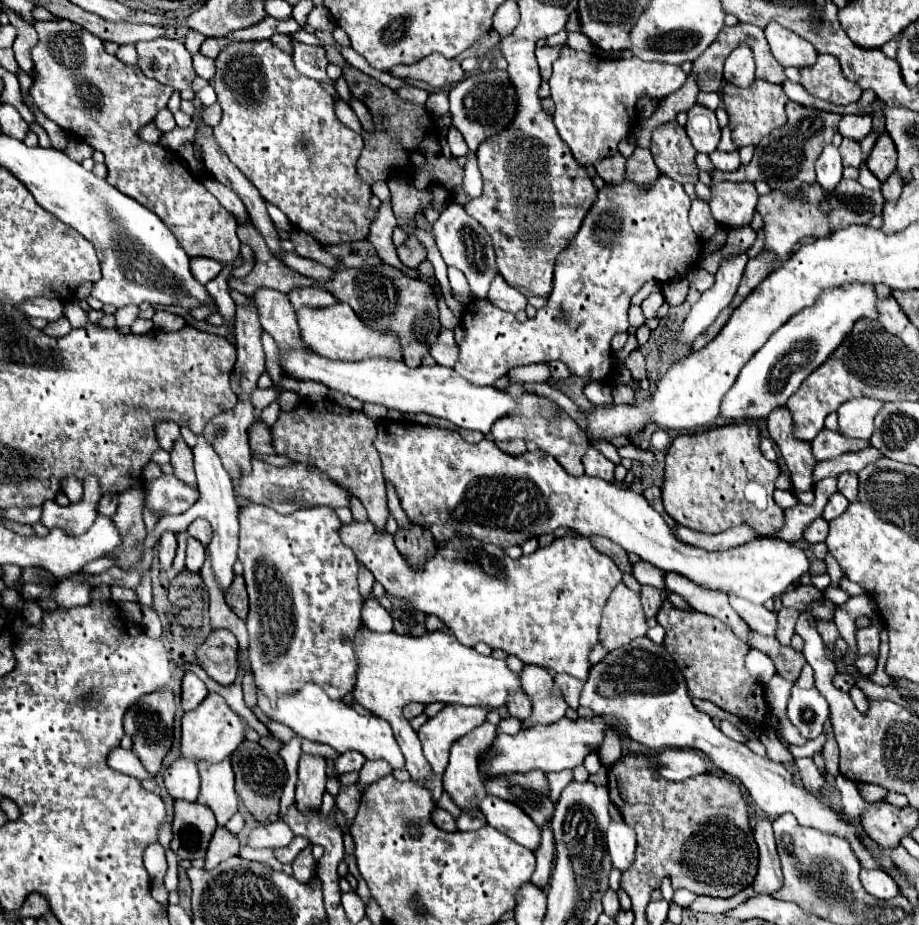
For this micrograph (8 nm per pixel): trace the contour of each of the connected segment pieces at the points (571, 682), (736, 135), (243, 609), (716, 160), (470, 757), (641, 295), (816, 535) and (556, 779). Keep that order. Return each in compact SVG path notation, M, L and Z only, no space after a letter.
M557 674L554 682L560 687L566 703L569 707L577 710L579 707L579 697L584 686L584 681L578 680L568 674Z
M754 80L750 88L738 88L734 84L726 84L722 90L722 102L728 112L728 118L732 124L732 138L734 146L756 146L766 134L770 134L774 128L780 128L786 124L786 94L782 86L768 84L764 80Z
M236 576L230 584L230 588L226 590L226 604L232 608L232 612L246 620L248 614L248 594L246 594L246 586L244 586L244 578Z
M716 150L716 152L710 154L710 160L712 160L712 164L714 164L716 170L724 170L724 172L734 172L740 166L738 152L734 152L734 154L722 154L720 150Z
M484 722L476 730L454 742L450 750L450 762L444 770L442 780L444 780L444 790L460 810L470 806L470 798L478 798L482 802L486 796L478 772L478 756L494 742L494 736L496 736L496 726Z
M650 281L644 284L642 288L632 297L632 305L640 305L651 293L659 292L660 286L656 281Z
M818 518L814 520L810 526L806 526L806 542L808 544L818 544L818 542L824 542L828 536L828 522L824 518Z
M562 770L558 774L546 774L546 778L550 780L550 796L554 798L554 804L558 804L560 792L574 780L572 770Z

